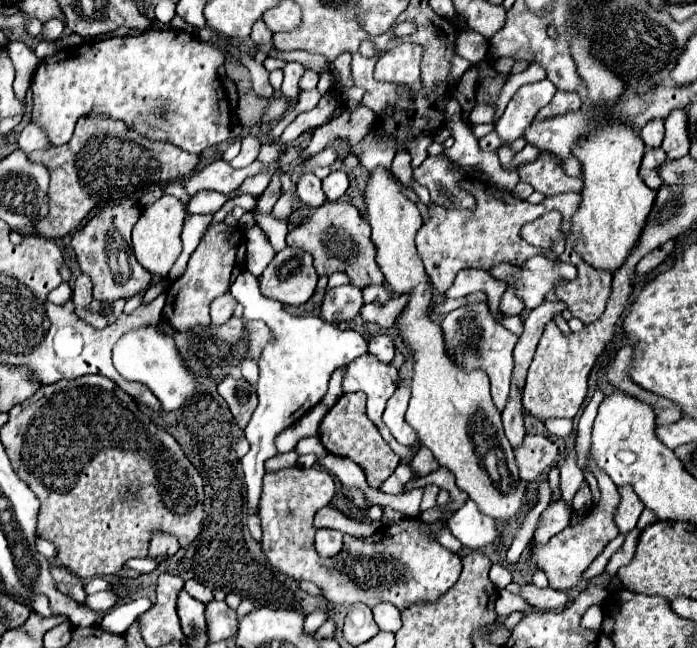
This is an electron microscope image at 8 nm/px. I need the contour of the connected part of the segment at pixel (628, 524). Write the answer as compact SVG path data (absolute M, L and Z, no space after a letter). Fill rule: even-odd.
M629 484L617 488L619 490L619 506L617 506L617 512L615 512L615 524L619 528L619 532L627 534L629 530L633 530L637 526L637 520L639 520L639 514L643 512L643 504L641 500L633 494L633 488L629 488Z

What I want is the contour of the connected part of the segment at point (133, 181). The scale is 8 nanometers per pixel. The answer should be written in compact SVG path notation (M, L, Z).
M85 116L77 120L75 134L67 144L29 154L29 160L43 164L51 176L49 212L37 224L39 234L47 238L71 234L95 206L111 202L117 204L123 198L139 198L149 186L159 186L189 176L199 162L199 156L183 152L169 142L131 134L133 130L121 120Z

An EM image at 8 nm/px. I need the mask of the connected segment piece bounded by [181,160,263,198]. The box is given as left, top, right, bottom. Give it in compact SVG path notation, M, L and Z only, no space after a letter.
M215 160L207 166L203 166L201 170L193 172L189 178L185 178L181 182L181 186L187 192L187 198L193 198L195 194L203 192L203 190L215 190L215 192L231 192L235 188L239 188L239 184L247 178L253 176L261 170L263 166L259 162L253 162L247 168L235 170L231 168L225 160Z

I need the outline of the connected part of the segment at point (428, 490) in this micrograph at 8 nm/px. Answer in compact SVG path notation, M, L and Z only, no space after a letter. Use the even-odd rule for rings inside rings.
M426 486L423 498L421 498L421 506L419 506L421 512L425 512L425 510L429 510L429 508L433 508L433 506L436 505L438 491L439 489L437 486Z

